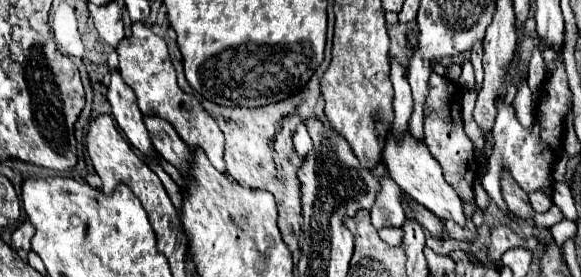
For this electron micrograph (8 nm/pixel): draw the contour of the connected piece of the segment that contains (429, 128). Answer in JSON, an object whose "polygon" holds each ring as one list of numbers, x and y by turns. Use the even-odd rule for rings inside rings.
{"polygon":[[431,73,427,107,425,107,425,145,429,147,429,153,437,159,437,163,443,167,443,175,445,175,447,183,451,183,451,187,455,187,455,191,459,191,459,197,465,203,465,215,467,215,465,227,445,221,449,237,459,239,459,241,473,241,473,237,477,235,477,227,473,225,473,219,471,219,477,209,475,197,473,197,473,183,477,179,479,163,475,157,473,141,467,137,465,125,461,119,461,95,463,95,463,87,459,83,451,81,449,77]]}

